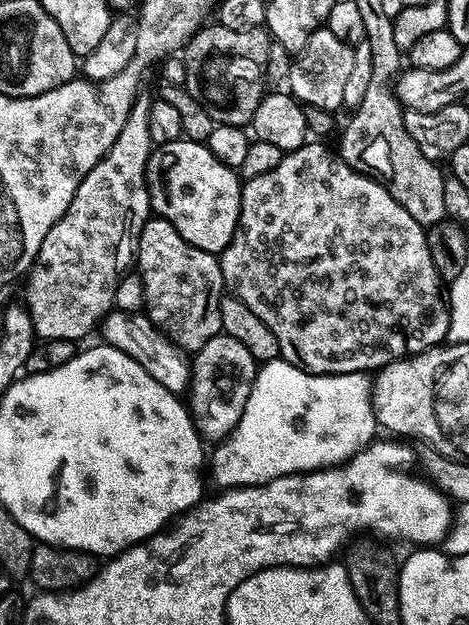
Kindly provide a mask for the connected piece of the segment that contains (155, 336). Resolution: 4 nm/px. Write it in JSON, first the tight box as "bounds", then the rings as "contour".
{"bounds":[101,310,191,394],"contour":[[[112,310],[108,312],[101,321],[102,332],[102,343],[129,354],[129,358],[133,358],[133,362],[137,362],[137,366],[141,366],[145,374],[157,378],[157,382],[161,382],[165,390],[176,394],[188,391],[191,383],[191,365],[188,357],[172,340],[168,340],[162,332],[159,332],[157,326],[153,326],[153,322],[142,311],[130,313]]]}

